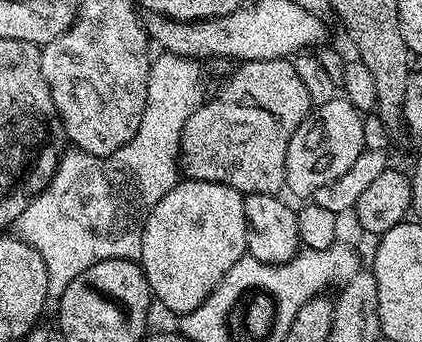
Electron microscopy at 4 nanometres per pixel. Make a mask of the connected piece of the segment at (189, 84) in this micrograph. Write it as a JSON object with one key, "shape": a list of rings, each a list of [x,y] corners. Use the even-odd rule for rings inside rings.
{"shape":[[[160,52],[151,62],[151,70],[149,71],[149,87],[147,88],[147,98],[145,99],[145,115],[141,115],[141,127],[137,127],[137,135],[133,135],[133,139],[129,143],[125,143],[125,147],[121,147],[117,151],[113,151],[107,157],[94,157],[88,153],[78,151],[64,152],[63,158],[59,160],[59,170],[55,172],[55,178],[48,185],[47,190],[39,193],[25,207],[25,211],[19,216],[17,222],[18,232],[21,234],[22,240],[26,241],[37,251],[37,255],[41,255],[41,259],[45,259],[45,267],[49,271],[49,294],[52,298],[58,299],[65,291],[65,287],[69,283],[73,283],[73,279],[77,279],[77,275],[81,275],[81,271],[89,271],[89,267],[93,267],[93,263],[104,261],[105,259],[125,259],[126,261],[139,261],[141,258],[141,243],[143,242],[143,224],[147,222],[147,215],[153,207],[157,207],[157,203],[161,203],[161,199],[165,195],[169,195],[169,191],[173,191],[173,187],[179,184],[181,180],[181,170],[179,168],[179,144],[181,143],[181,131],[185,127],[185,123],[189,119],[189,115],[193,115],[193,111],[197,111],[197,107],[203,104],[205,100],[205,92],[203,93],[203,73],[199,70],[200,62],[190,57],[182,57],[176,53]]]}

